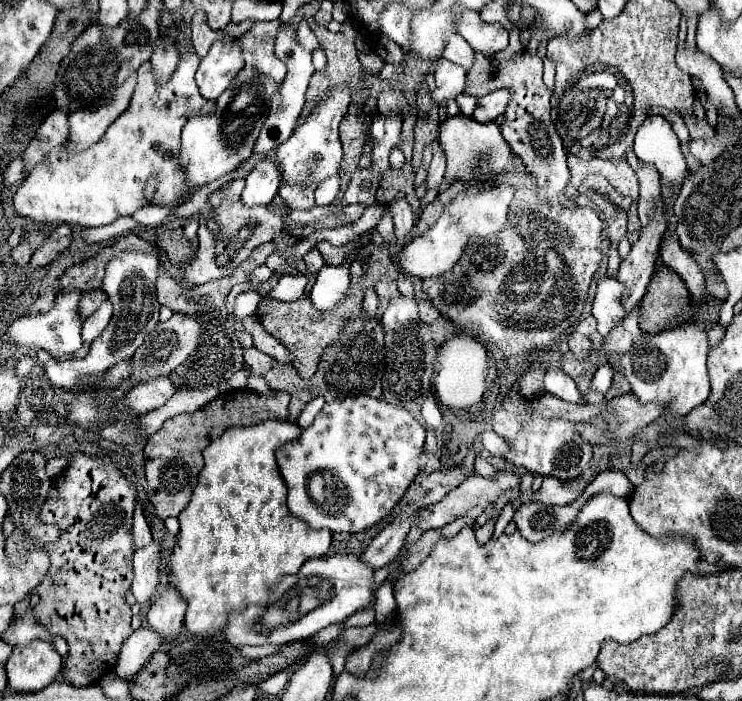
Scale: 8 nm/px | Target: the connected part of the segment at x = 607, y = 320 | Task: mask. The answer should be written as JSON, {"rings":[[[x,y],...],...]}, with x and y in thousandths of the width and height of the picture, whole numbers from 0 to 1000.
{"rings":[[[815,397],[805,405],[805,419],[799,428],[799,451],[805,454],[805,471],[810,479],[818,479],[818,474],[832,465],[842,445],[837,437],[837,422],[842,411],[829,397]]]}

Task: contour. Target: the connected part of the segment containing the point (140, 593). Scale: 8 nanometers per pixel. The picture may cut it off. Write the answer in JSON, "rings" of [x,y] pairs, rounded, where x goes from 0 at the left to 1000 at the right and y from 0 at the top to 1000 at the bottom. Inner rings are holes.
{"rings":[[[204,773],[201,779],[182,785],[179,793],[179,836],[177,845],[185,862],[198,862],[214,833],[214,802],[217,802],[217,779]]]}

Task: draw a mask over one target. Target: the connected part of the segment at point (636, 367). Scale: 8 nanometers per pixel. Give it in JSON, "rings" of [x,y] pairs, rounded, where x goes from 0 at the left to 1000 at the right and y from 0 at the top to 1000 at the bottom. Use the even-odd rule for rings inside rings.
{"rings":[[[920,462],[888,476],[864,479],[845,505],[837,508],[837,525],[861,573],[888,573],[902,593],[923,593],[945,579],[956,565],[953,536],[953,476],[939,462]]]}

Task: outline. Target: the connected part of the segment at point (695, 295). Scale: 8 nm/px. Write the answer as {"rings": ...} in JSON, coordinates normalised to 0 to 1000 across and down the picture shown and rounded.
{"rings":[[[896,342],[888,362],[891,362],[894,377],[918,394],[931,425],[942,428],[942,431],[950,428],[950,422],[953,422],[950,397],[947,397],[942,377],[931,368],[931,362],[920,359],[920,354],[915,354],[915,348],[907,342]]]}

